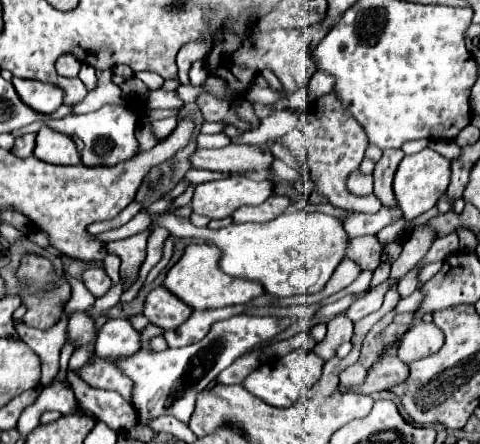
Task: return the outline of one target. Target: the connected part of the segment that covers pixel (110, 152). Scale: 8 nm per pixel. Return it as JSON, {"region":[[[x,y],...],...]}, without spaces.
{"region":[[[131,101],[127,107],[105,105],[99,111],[87,115],[67,115],[59,121],[49,121],[49,127],[67,135],[77,135],[83,141],[81,163],[87,167],[99,167],[125,163],[133,159],[133,153],[139,153],[139,141],[135,137],[137,121],[139,121],[139,103]]]}

